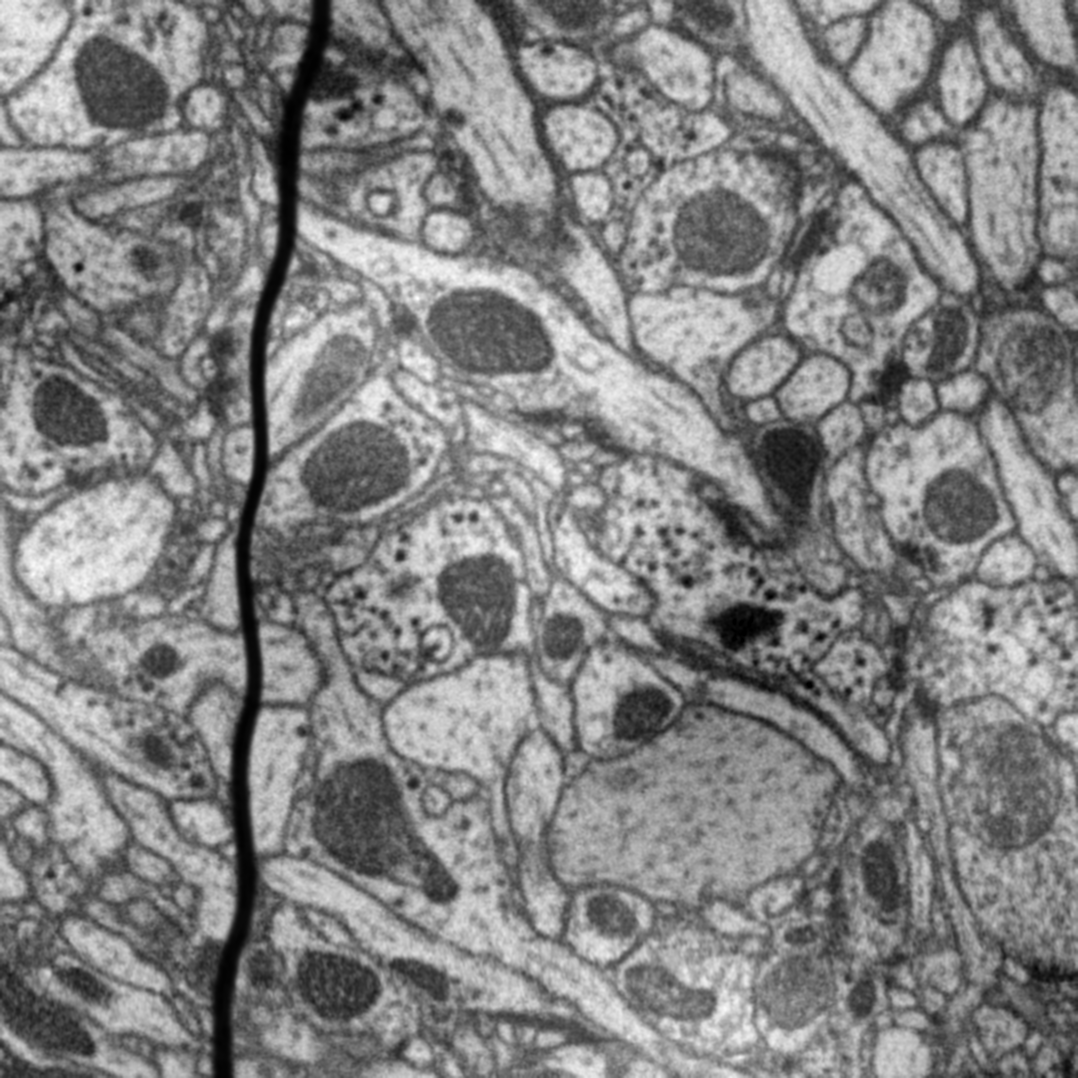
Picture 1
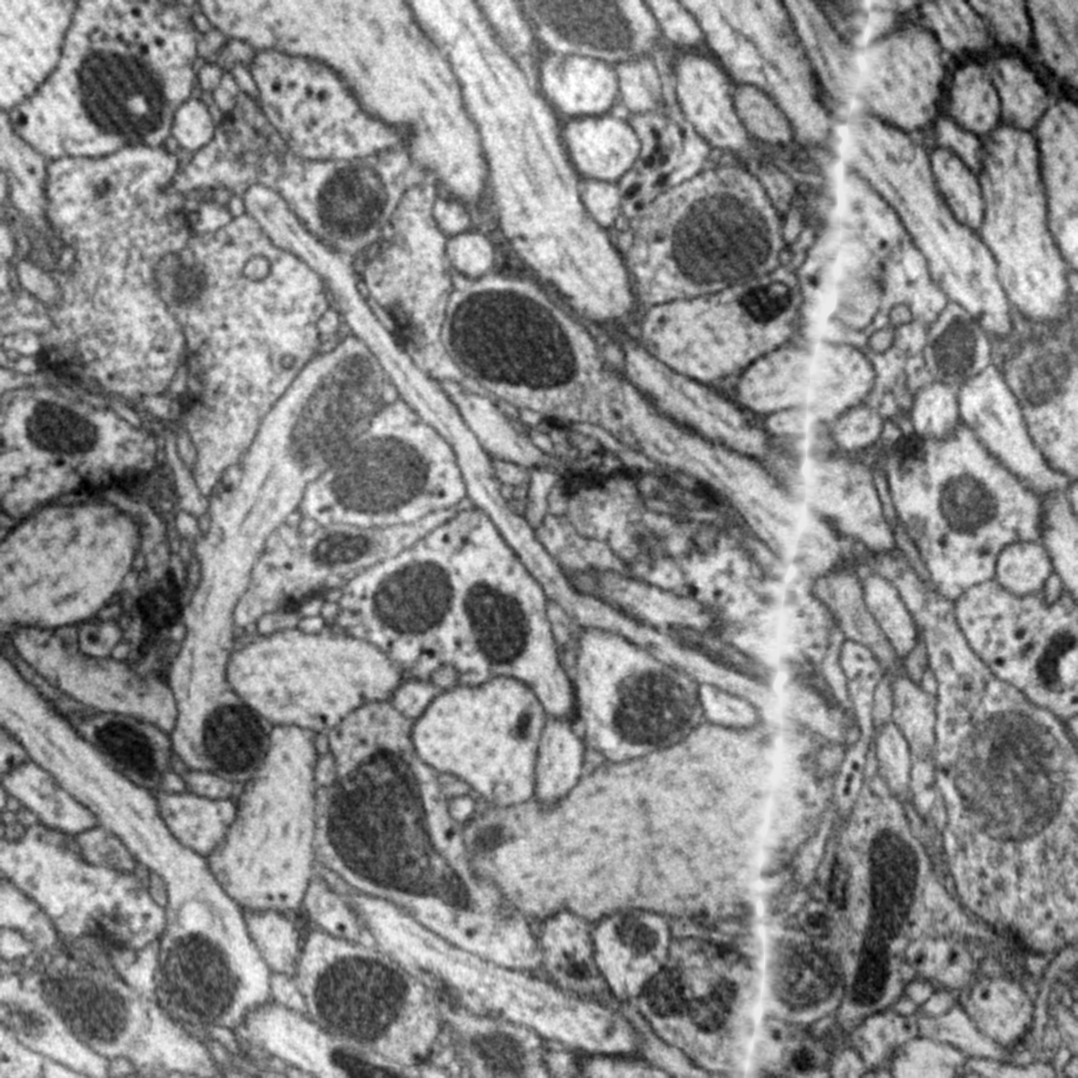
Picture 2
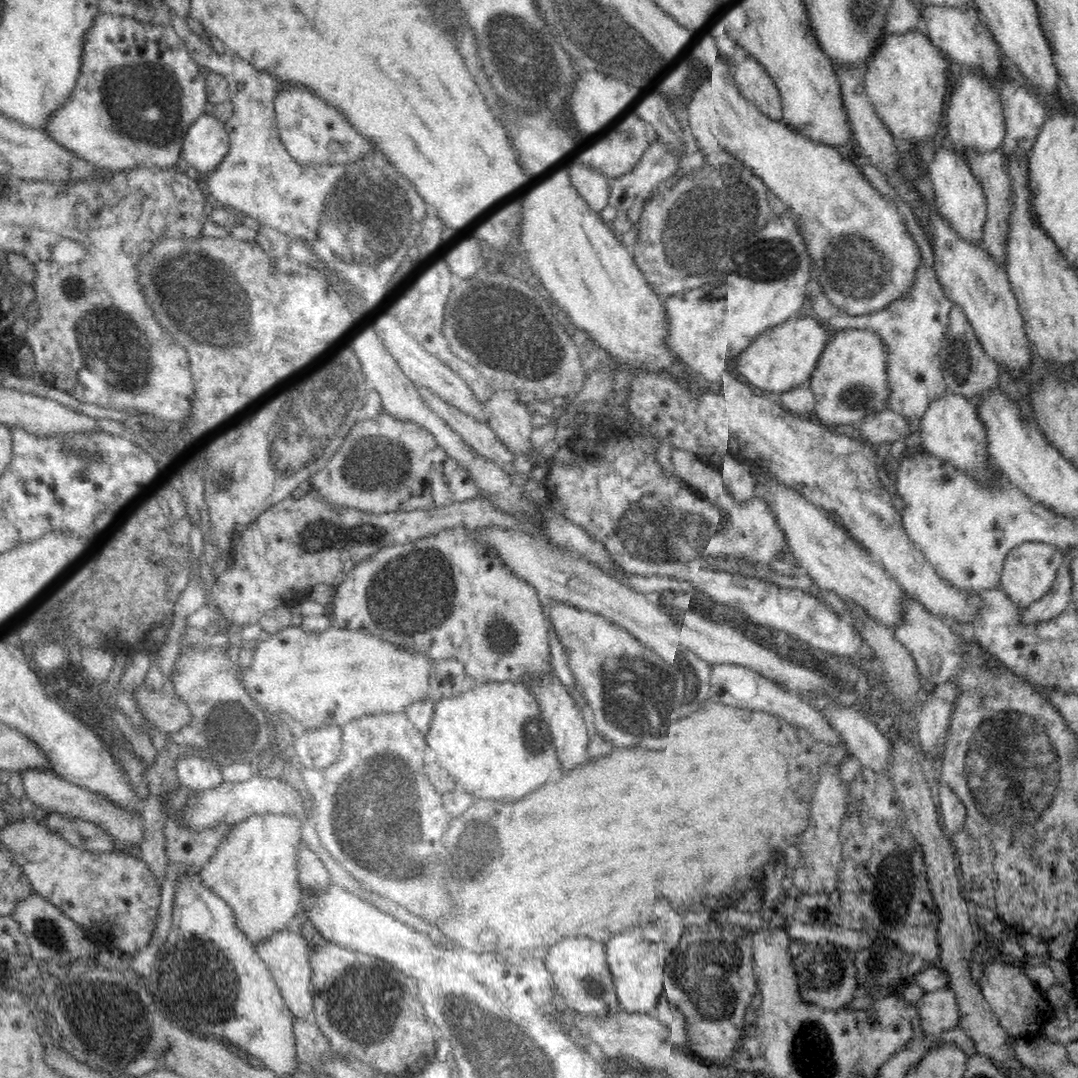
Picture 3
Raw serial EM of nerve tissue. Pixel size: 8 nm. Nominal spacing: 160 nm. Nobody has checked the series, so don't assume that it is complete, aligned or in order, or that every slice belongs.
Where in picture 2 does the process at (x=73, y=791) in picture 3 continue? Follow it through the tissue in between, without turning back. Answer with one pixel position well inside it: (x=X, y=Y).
(x=34, y=788)

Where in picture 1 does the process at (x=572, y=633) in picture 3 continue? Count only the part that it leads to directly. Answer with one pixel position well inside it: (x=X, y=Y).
(x=621, y=702)

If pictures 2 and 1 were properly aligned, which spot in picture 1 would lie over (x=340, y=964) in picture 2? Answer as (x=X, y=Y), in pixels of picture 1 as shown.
(x=319, y=953)

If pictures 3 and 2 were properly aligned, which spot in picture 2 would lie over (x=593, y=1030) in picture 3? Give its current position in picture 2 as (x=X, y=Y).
(x=594, y=1028)

